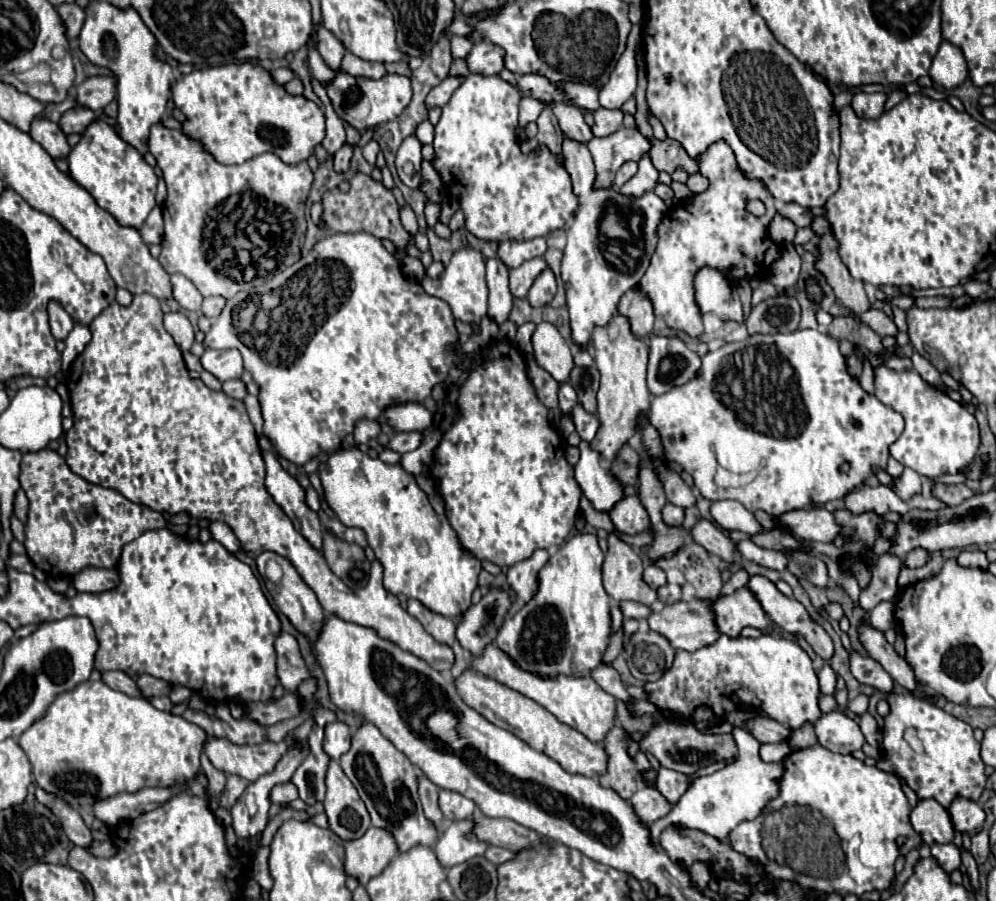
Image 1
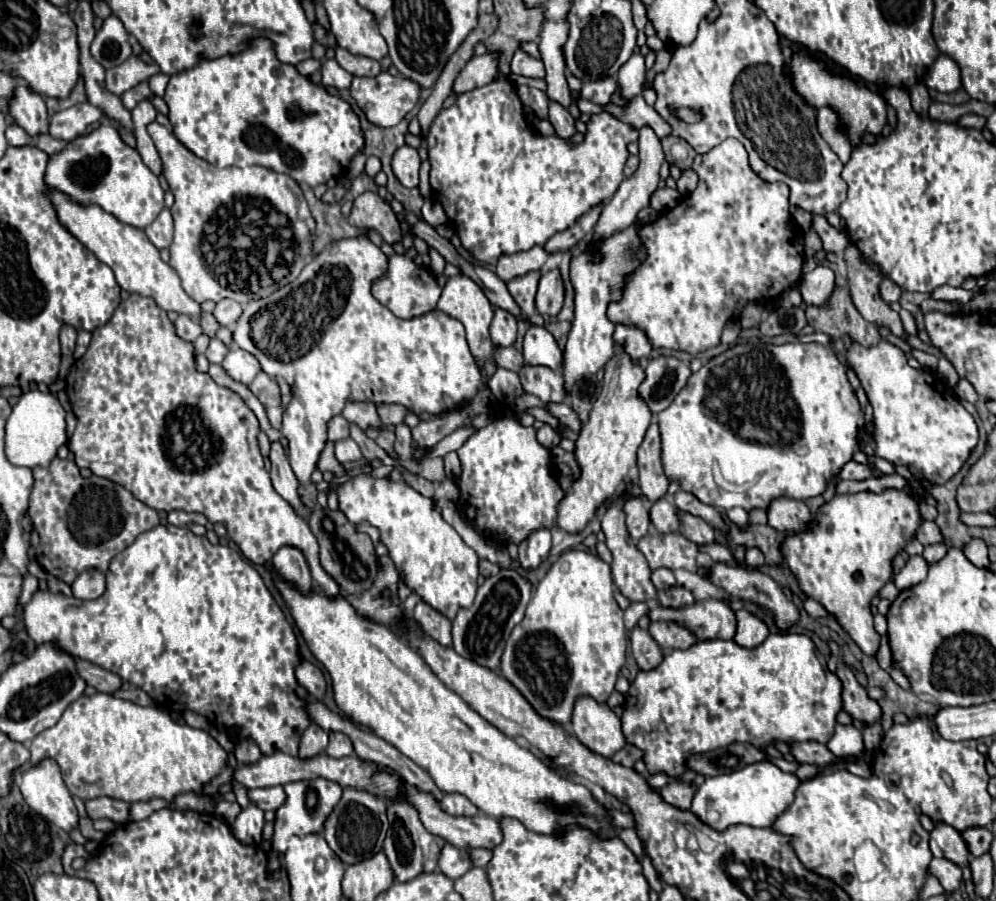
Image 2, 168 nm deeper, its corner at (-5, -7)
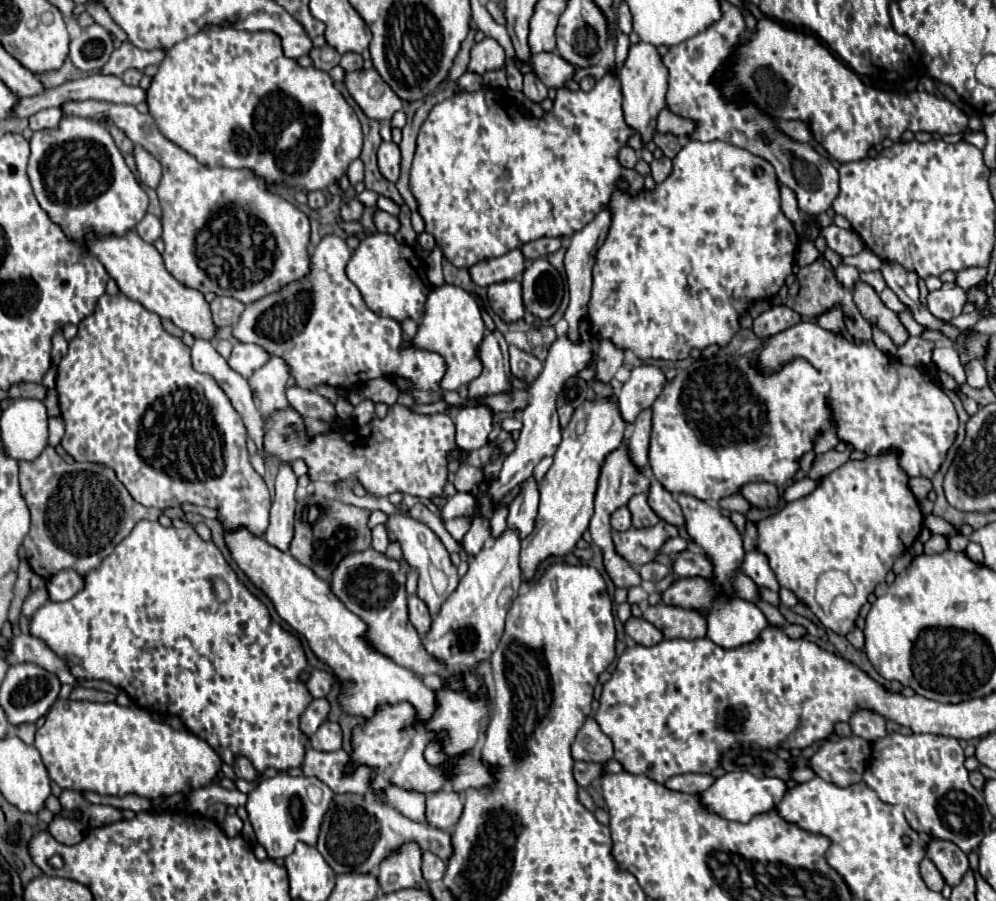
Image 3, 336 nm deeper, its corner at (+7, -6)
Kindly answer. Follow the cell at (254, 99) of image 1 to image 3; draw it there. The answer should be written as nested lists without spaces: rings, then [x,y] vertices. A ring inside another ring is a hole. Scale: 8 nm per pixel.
[[[233,27],[203,29],[167,51],[157,75],[147,89],[149,113],[159,131],[191,153],[205,167],[249,169],[267,183],[299,191],[323,191],[347,171],[363,147],[361,123],[343,95],[335,89],[327,71],[301,67],[285,57],[281,37],[271,31],[239,31]]]

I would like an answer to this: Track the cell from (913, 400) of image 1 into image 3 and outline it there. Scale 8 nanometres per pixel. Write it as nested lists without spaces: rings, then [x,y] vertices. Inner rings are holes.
[[[801,321],[765,339],[755,355],[755,365],[759,373],[777,373],[781,365],[787,365],[789,361],[801,357],[809,365],[813,365],[829,385],[829,411],[831,411],[831,421],[837,425],[839,441],[853,445],[857,451],[865,455],[879,455],[885,449],[899,447],[901,467],[909,477],[921,475],[931,479],[939,471],[941,463],[945,461],[947,449],[955,441],[959,419],[951,399],[935,381],[931,381],[931,375],[925,369],[903,365],[895,357],[879,351],[873,343],[851,343],[845,337],[821,329],[813,321]]]

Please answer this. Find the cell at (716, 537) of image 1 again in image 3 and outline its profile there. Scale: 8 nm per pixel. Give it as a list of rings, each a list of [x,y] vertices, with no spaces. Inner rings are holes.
[[[651,479],[649,493],[647,493],[647,501],[649,501],[651,509],[661,519],[665,519],[667,523],[677,525],[677,527],[683,525],[683,513],[681,513],[679,503],[675,501],[675,497],[667,489],[663,489],[663,485],[657,479]]]

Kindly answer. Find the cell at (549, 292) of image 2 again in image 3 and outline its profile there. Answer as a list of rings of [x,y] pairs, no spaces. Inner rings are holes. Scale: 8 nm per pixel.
[[[535,259],[527,265],[521,287],[525,309],[539,319],[549,319],[559,309],[565,293],[559,271],[547,259]]]

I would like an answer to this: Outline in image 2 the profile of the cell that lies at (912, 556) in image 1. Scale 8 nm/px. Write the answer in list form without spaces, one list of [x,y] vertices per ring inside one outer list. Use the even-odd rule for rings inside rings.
[[[933,544],[933,546],[925,546],[923,550],[923,558],[927,560],[927,564],[939,562],[943,556],[947,554],[947,546],[945,544]]]

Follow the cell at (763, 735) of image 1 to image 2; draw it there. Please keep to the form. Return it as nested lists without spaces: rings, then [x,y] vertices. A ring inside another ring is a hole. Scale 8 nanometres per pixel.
[[[791,742],[789,744],[789,750],[791,754],[795,756],[797,762],[809,762],[809,764],[827,764],[827,762],[833,762],[837,760],[825,744],[819,744],[819,742]]]

